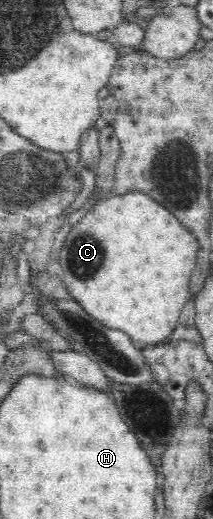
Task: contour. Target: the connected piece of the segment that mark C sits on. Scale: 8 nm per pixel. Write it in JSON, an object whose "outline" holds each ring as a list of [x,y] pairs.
{"outline":[[[131,190],[95,203],[70,229],[57,261],[61,281],[72,299],[77,300],[85,312],[101,320],[105,326],[124,331],[135,342],[141,342],[142,347],[165,341],[182,319],[181,309],[189,301],[189,281],[197,263],[197,251],[197,237],[189,228],[183,227],[171,210],[145,192]]]}

